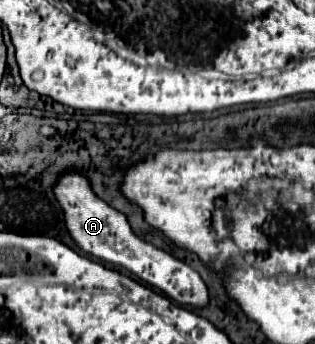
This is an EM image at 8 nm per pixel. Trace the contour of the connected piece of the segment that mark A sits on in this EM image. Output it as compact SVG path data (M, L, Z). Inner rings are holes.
M79 172L61 174L61 178L57 180L57 186L55 186L55 196L65 212L65 224L69 228L71 238L77 242L77 246L85 254L91 254L93 258L97 258L105 264L127 268L137 278L159 288L171 300L183 304L183 306L205 306L209 302L207 286L201 280L201 276L193 268L183 264L181 260L173 258L171 254L137 238L133 234L127 218L93 194L89 180L83 174L79 174Z

